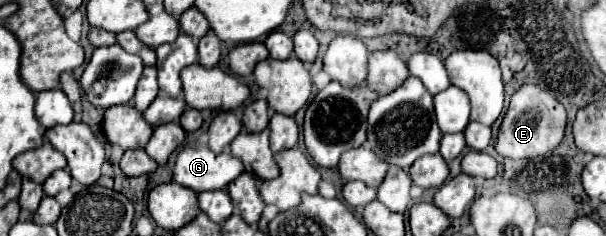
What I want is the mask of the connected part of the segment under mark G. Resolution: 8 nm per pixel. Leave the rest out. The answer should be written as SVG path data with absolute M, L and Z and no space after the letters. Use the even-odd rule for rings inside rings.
M207 142L181 148L173 168L173 180L195 192L223 190L243 172L243 162L231 152L215 154Z

